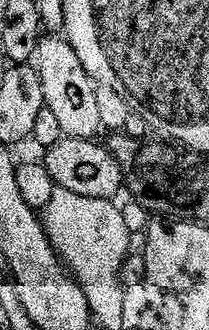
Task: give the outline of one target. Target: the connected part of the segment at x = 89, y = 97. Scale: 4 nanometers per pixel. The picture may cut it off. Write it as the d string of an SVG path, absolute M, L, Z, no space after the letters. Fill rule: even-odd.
M41 38L36 47L34 66L42 85L44 106L50 109L50 113L54 113L61 132L69 139L92 139L95 131L101 130L96 87L93 80L88 78L82 61L78 61L78 53L74 53L67 38Z

